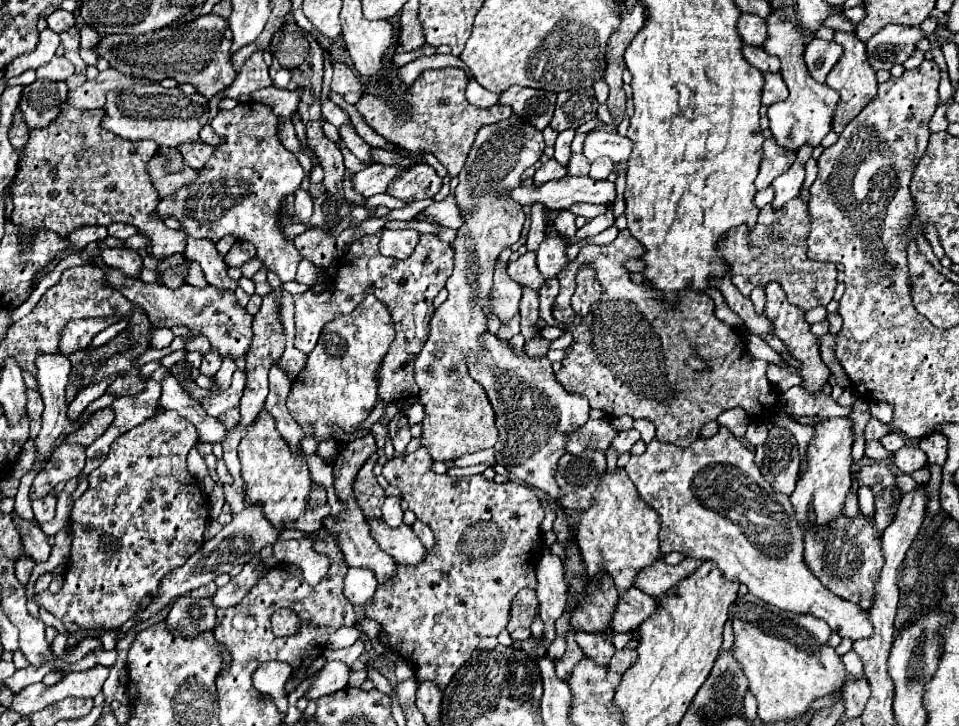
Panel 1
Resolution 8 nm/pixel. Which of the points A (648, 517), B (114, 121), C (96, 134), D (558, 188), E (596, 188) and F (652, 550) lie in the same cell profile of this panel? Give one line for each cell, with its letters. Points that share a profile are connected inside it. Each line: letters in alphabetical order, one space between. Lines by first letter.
A F
B
C
D E

